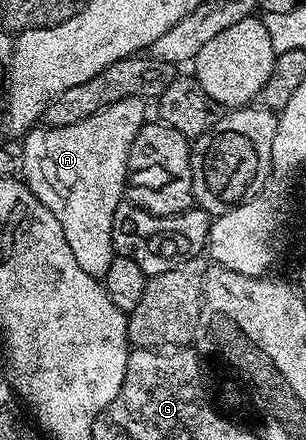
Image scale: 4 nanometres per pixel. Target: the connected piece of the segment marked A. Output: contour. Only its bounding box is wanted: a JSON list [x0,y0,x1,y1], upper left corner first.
[19,96,147,278]

